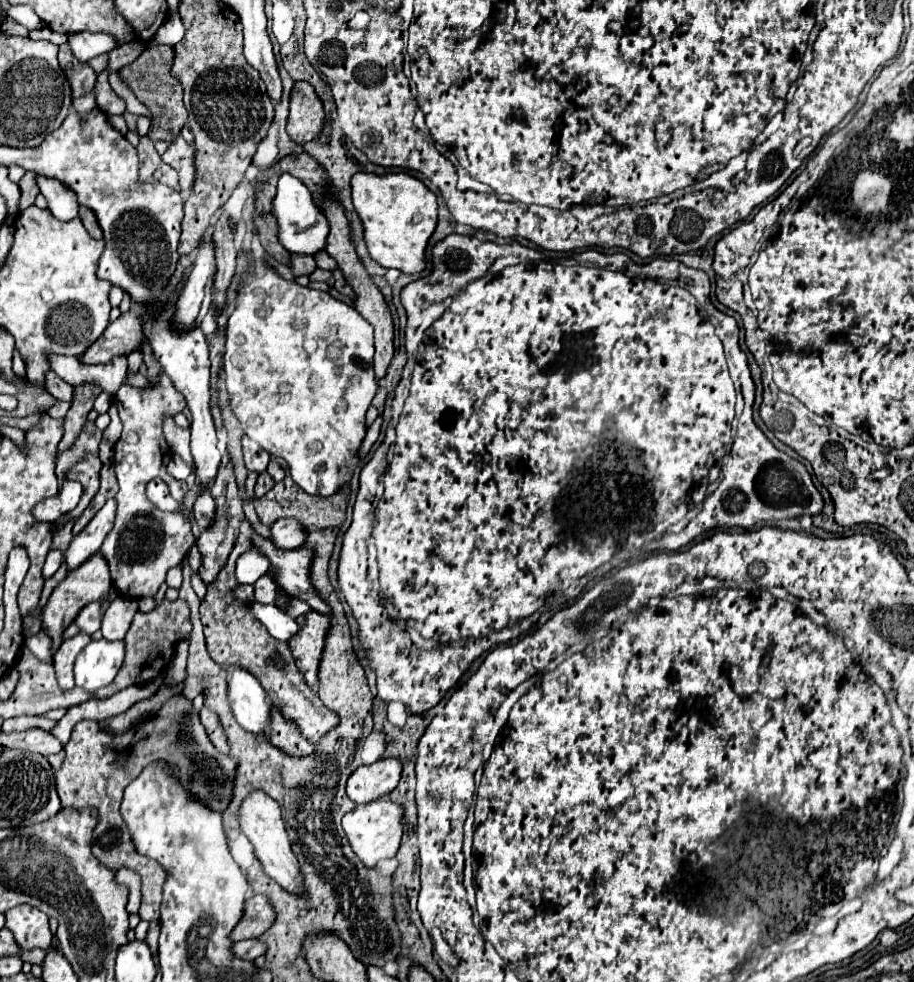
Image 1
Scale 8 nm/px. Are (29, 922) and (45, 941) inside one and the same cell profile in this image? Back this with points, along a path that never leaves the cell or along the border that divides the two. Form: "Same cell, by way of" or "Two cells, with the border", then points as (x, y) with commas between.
Same cell, by way of (35, 941)

